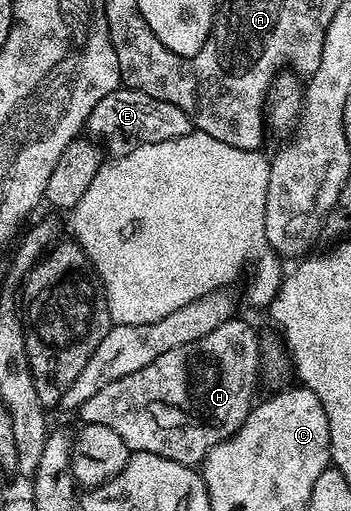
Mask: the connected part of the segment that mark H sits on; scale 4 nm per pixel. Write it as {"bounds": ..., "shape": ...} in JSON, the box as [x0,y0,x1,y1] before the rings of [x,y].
{"bounds":[78,319,262,467],"shape":[[[233,319],[222,323],[222,327],[214,327],[210,335],[202,335],[202,339],[186,347],[174,347],[174,351],[158,355],[150,367],[134,371],[134,375],[126,375],[126,379],[106,383],[98,395],[90,395],[90,399],[80,405],[78,416],[85,425],[101,425],[110,427],[110,431],[118,431],[129,450],[162,455],[196,467],[214,446],[230,439],[242,427],[257,396],[256,376],[259,378],[261,373],[262,340],[250,322]]]}

